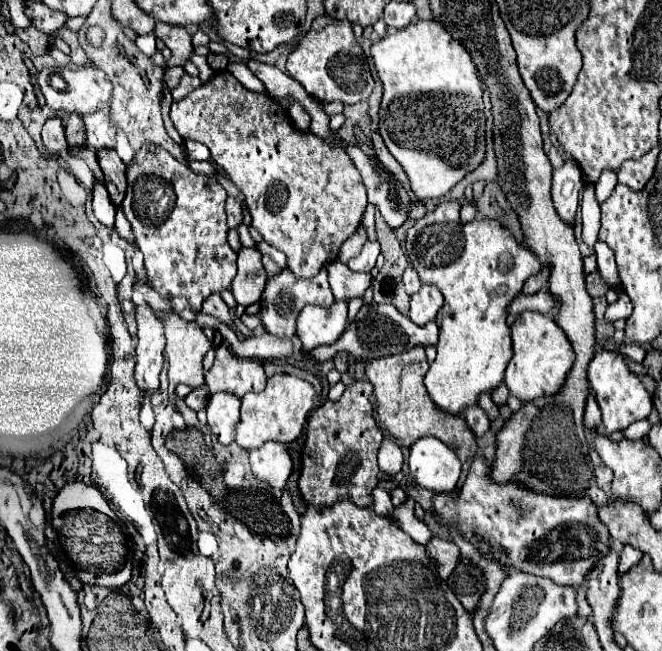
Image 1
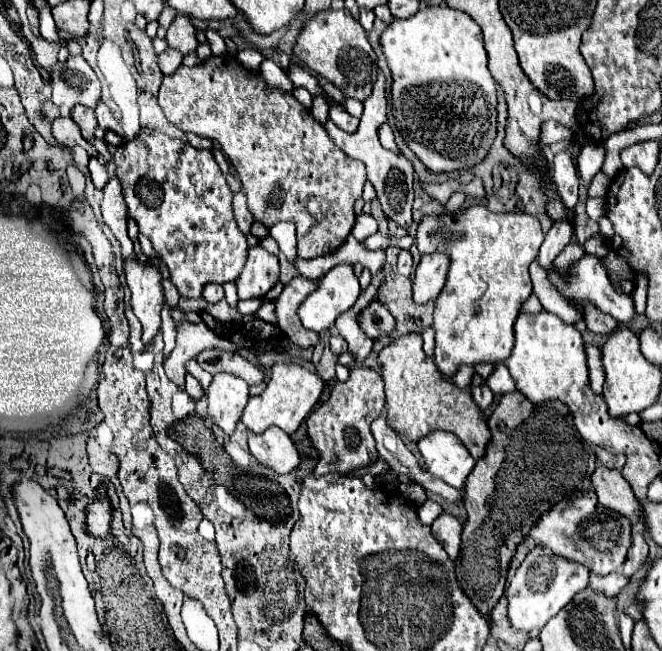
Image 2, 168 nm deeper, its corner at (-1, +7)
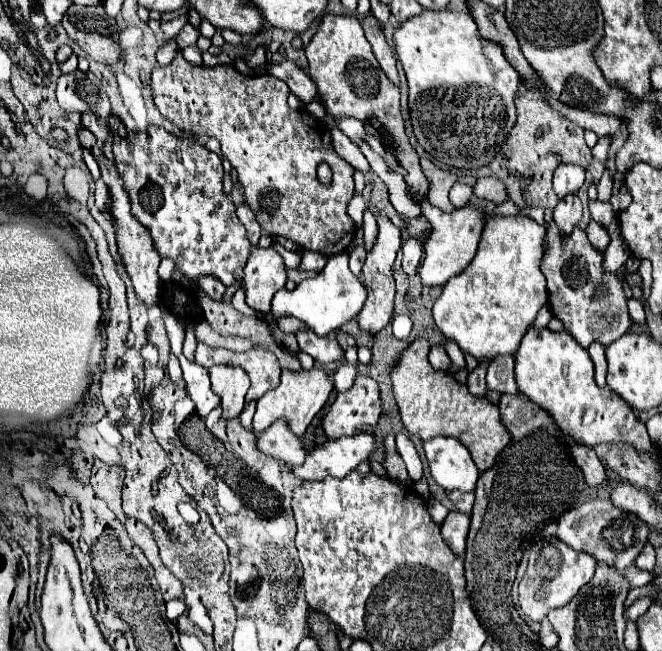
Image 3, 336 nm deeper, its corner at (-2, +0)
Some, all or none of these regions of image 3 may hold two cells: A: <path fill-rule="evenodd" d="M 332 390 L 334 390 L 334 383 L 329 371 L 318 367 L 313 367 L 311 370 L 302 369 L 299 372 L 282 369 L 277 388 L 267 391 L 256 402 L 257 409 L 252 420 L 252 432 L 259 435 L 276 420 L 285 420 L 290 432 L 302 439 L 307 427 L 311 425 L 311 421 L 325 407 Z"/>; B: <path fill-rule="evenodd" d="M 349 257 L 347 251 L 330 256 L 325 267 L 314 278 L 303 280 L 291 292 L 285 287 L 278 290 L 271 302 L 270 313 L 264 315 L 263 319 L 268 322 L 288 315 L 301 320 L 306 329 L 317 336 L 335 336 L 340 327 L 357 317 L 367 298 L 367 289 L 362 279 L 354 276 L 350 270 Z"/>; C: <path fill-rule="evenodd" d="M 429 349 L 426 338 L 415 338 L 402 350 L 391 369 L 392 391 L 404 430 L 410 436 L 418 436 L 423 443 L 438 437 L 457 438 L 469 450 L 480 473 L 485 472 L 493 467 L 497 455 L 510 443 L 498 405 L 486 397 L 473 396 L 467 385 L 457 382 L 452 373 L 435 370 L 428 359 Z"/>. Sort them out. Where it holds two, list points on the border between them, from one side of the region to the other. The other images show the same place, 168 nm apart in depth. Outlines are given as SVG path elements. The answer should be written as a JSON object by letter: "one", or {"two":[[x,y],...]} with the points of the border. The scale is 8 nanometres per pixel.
{"A":"one","B":"one","C":"one"}

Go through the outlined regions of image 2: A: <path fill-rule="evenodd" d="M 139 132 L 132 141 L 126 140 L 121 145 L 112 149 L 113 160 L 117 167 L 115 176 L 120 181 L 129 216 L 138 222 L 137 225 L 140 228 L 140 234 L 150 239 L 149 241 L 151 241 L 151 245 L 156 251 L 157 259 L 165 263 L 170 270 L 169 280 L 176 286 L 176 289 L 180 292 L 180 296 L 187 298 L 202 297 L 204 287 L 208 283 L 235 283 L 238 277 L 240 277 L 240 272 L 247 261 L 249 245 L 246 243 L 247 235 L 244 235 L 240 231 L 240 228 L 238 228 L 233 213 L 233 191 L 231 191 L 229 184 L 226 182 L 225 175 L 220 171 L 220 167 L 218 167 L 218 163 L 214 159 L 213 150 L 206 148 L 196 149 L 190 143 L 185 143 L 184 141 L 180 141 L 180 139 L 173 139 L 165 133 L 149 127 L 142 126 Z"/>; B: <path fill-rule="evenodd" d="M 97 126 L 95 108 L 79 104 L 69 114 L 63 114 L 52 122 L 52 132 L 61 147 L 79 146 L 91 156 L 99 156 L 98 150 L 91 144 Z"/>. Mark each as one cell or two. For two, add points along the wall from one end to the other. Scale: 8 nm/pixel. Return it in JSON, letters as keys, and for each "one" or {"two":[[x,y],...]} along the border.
{"A":"one","B":{"two":[[69,113],[81,134],[90,142]]}}

